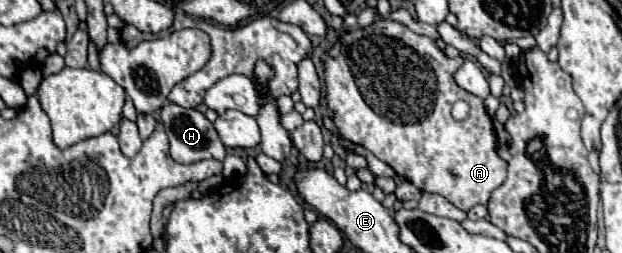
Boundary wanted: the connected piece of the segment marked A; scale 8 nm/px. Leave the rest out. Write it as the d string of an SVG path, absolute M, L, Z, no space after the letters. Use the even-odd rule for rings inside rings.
M377 20L377 22L373 22L371 26L367 26L367 28L363 30L363 38L359 38L357 42L347 44L347 42L345 42L345 36L341 36L341 38L331 46L331 50L327 52L327 58L325 58L325 100L327 100L327 108L329 108L329 112L331 112L331 118L333 118L335 126L337 126L337 132L339 132L345 140L367 148L367 150L369 150L371 154L375 154L379 160L387 162L387 164L397 172L397 176L409 180L409 182L411 182L413 186L417 186L421 192L441 194L441 196L447 198L451 204L455 204L459 210L465 210L465 212L467 212L467 210L473 208L475 204L487 204L491 192L493 192L497 186L503 184L503 180L505 180L505 176L507 176L507 162L501 160L501 158L497 156L495 130L493 130L493 122L491 122L489 114L485 112L483 98L469 94L467 90L463 90L463 88L457 86L457 82L455 82L455 70L459 70L459 68L463 66L463 62L465 62L465 60L463 60L461 56L457 56L457 58L447 58L447 56L433 44L431 38L419 36L419 34L411 32L407 26L403 26L403 24L399 24L399 22L393 22L393 20ZM457 100L465 100L465 102L469 102L469 106L471 106L469 118L465 118L465 120L461 120L461 122L453 120L453 116L451 116L451 106L453 106L453 102L457 102Z

